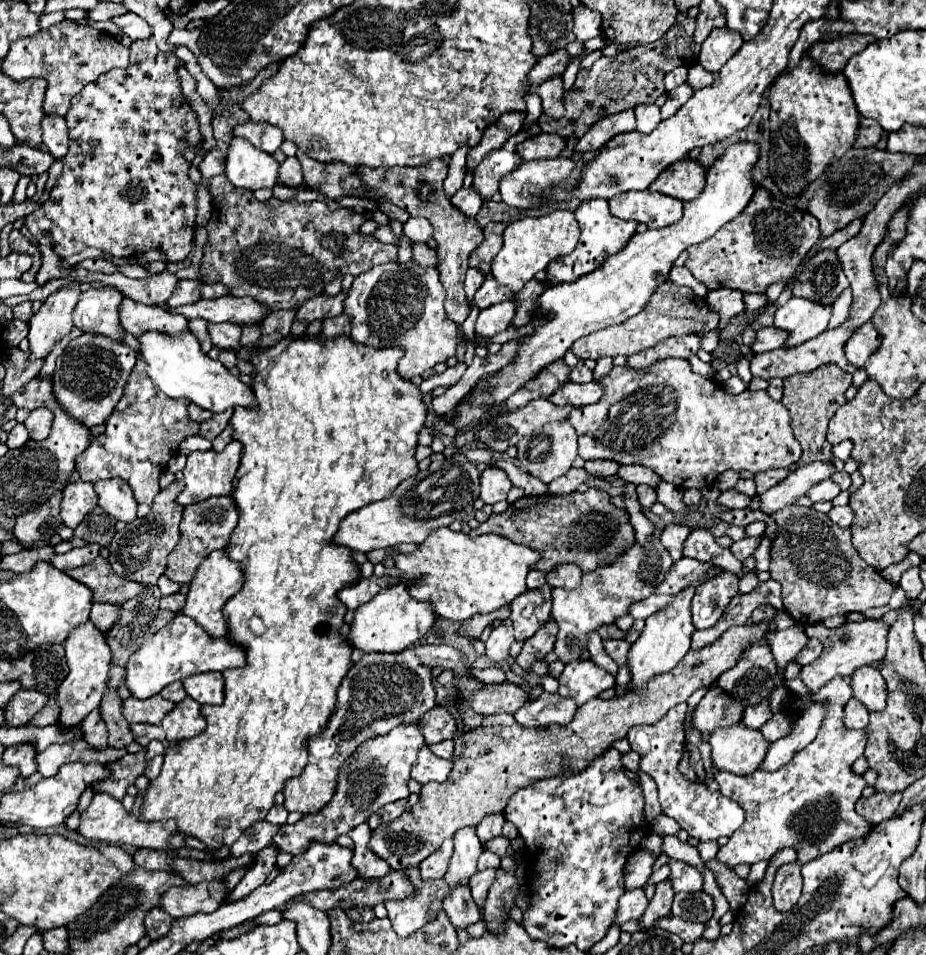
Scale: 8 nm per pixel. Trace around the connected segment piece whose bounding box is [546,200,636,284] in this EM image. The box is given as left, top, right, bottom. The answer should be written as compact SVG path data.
M586 200L576 208L576 220L580 224L580 240L578 246L566 256L566 258L558 258L554 262L550 262L548 266L548 282L550 284L560 284L560 282L574 282L578 280L582 274L590 274L592 270L596 270L606 256L616 254L622 250L622 246L628 244L628 240L634 236L636 232L636 222L632 220L620 220L616 216L610 214L608 210L608 202L606 200Z

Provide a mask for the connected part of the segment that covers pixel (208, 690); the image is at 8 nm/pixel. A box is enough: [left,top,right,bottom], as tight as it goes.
[184,672,224,704]

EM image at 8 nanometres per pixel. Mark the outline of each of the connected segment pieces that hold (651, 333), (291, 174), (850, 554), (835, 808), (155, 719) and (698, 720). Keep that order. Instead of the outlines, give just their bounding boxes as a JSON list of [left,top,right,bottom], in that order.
[[572,280,720,360],[278,158,302,186],[770,506,894,618],[716,676,872,912],[122,694,174,724],[694,684,744,732]]

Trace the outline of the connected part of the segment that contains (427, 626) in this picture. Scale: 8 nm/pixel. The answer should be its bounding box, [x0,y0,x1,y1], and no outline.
[348,582,436,654]

